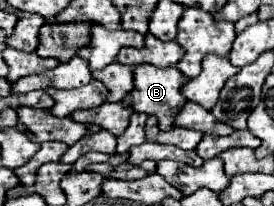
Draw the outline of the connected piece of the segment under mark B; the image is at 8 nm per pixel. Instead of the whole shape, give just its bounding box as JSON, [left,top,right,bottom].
[123,64,189,130]

